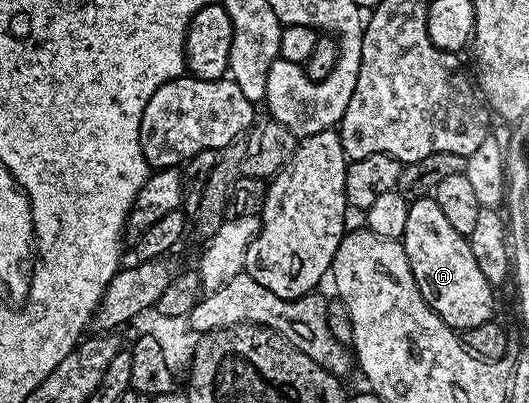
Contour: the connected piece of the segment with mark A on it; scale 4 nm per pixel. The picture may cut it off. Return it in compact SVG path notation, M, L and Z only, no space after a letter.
M432 196L416 198L410 202L408 208L408 224L404 224L404 232L401 236L401 244L408 256L408 264L412 268L412 276L422 293L422 299L444 320L444 324L455 332L461 332L468 328L476 328L476 324L484 324L495 317L494 294L495 287L484 280L484 272L476 265L476 256L472 256L467 235L456 232L444 212L440 212L440 204Z

